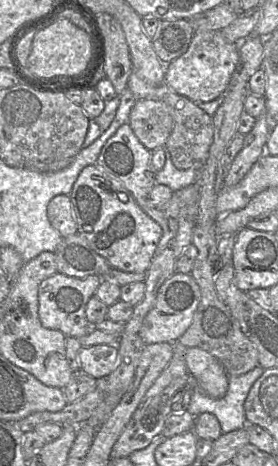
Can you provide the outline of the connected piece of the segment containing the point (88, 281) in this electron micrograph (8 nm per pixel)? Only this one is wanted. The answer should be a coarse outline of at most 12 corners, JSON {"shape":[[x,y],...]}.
{"shape":[[58,272],[38,289],[42,326],[80,338],[101,276]]}

